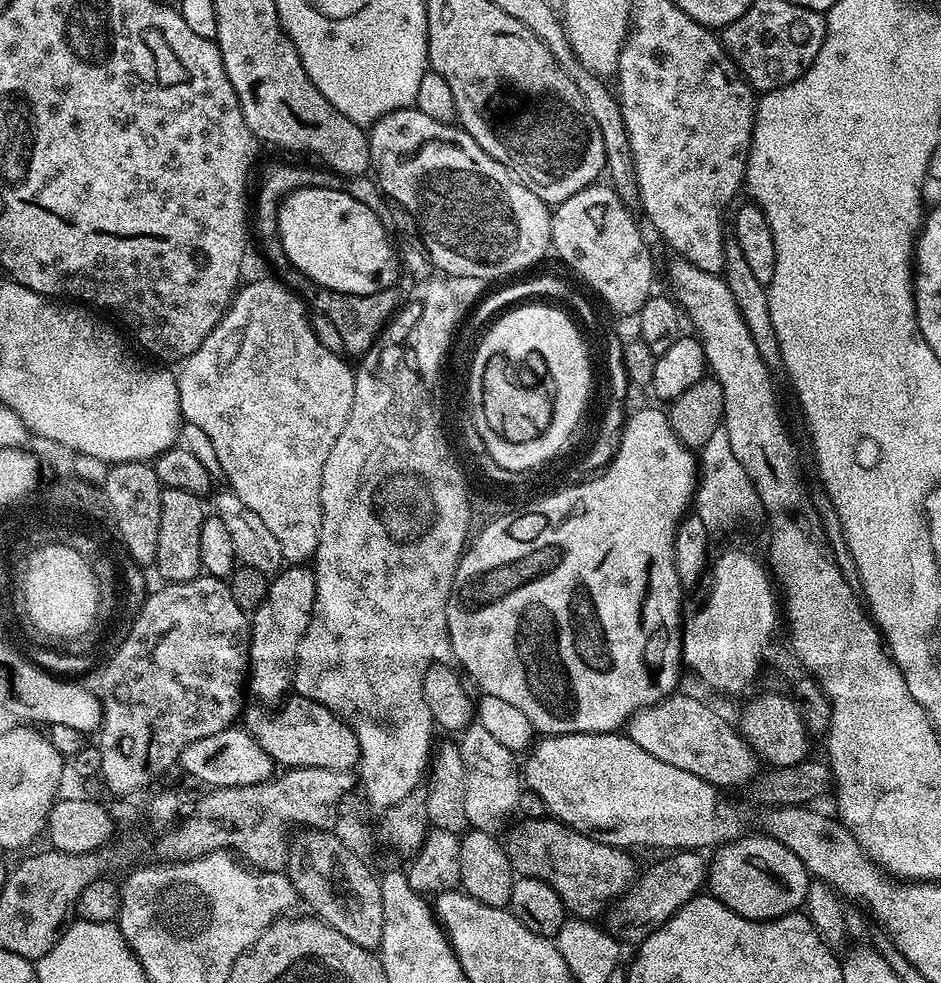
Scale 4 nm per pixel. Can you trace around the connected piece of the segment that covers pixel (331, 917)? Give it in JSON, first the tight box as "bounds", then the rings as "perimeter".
{"bounds":[286,830,382,950],"perimeter":[[[304,830],[300,832],[301,836],[291,841],[288,865],[286,867],[286,875],[292,879],[293,884],[296,885],[296,891],[298,893],[299,899],[304,900],[313,908],[315,915],[319,919],[323,920],[324,923],[329,924],[334,930],[338,930],[338,934],[342,934],[342,938],[350,938],[350,942],[358,942],[358,946],[363,948],[371,948],[373,950],[379,949],[380,946],[380,935],[382,934],[382,890],[380,889],[380,881],[378,879],[377,873],[372,873],[372,868],[359,856],[356,852],[351,852],[342,841],[336,837],[337,833],[335,831],[313,831]]]}

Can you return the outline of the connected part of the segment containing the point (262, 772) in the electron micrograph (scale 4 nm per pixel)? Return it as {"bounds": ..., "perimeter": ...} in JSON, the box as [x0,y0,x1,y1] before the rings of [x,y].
{"bounds":[178,726,274,789],"perimeter":[[[233,726],[218,734],[210,734],[210,738],[198,738],[198,742],[190,742],[186,750],[182,750],[178,761],[179,771],[201,780],[209,789],[254,786],[266,783],[274,776],[274,765],[270,754],[258,746],[252,733],[244,726]]]}

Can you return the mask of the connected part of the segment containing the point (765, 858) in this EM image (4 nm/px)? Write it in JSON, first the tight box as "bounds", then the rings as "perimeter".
{"bounds":[706,834,810,920],"perimeter":[[[759,834],[760,836],[741,835],[739,838],[721,844],[711,853],[706,877],[707,891],[716,900],[720,900],[734,914],[751,920],[777,920],[780,916],[787,916],[804,907],[804,899],[810,883],[808,868],[800,859],[782,842],[773,836]]]}

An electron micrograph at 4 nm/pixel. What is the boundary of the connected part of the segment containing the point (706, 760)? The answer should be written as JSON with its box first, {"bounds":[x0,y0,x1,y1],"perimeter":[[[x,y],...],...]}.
{"bounds":[626,694,758,790],"perimeter":[[[673,694],[636,713],[626,725],[626,735],[638,742],[646,754],[654,754],[654,758],[662,758],[662,762],[670,762],[678,770],[690,770],[690,774],[698,774],[698,778],[721,790],[735,784],[751,785],[758,776],[758,757],[751,744],[710,705],[703,704],[696,696],[680,695]]]}

